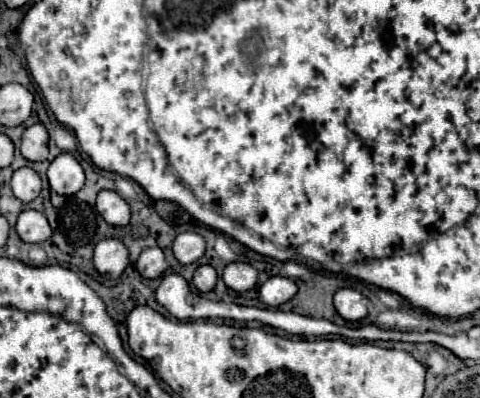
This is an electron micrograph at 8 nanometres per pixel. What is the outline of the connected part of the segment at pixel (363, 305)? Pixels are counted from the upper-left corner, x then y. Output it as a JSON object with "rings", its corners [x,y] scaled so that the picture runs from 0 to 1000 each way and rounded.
{"rings":[[[715,724],[715,729],[698,734],[694,764],[698,764],[702,784],[727,809],[744,809],[744,804],[760,799],[769,784],[769,774],[765,774],[769,754],[752,734],[731,729],[731,724]]]}

